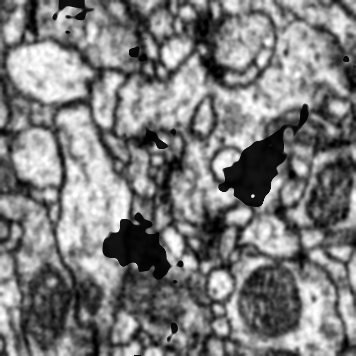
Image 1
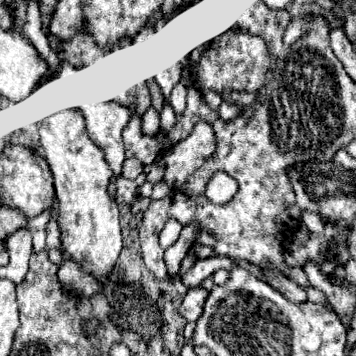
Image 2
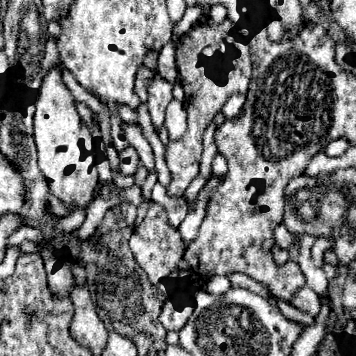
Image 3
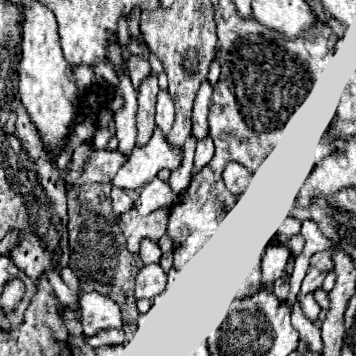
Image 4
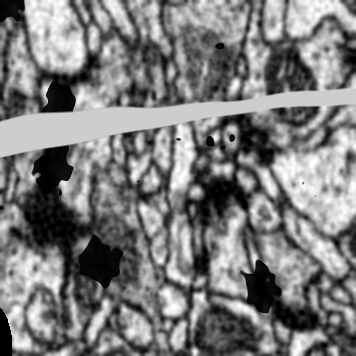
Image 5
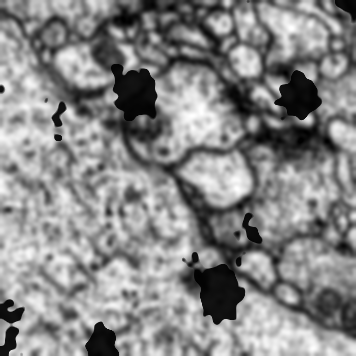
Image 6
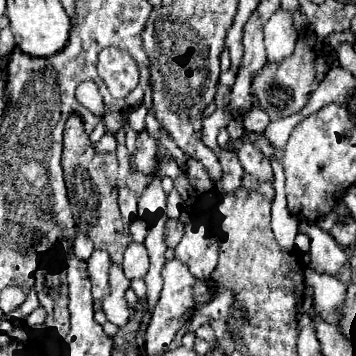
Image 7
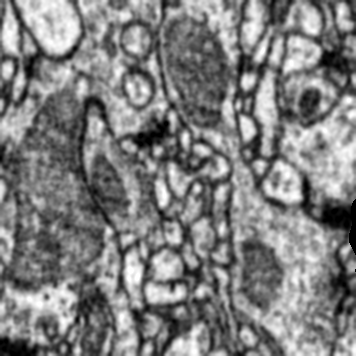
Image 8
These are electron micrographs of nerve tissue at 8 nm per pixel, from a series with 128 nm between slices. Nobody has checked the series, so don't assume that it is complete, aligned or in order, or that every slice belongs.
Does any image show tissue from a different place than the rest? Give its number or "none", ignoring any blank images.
6

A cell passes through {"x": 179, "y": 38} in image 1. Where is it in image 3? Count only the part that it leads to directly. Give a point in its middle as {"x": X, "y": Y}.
{"x": 176, "y": 121}

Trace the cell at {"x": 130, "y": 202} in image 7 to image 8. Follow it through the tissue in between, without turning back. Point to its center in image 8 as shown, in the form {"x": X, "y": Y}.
{"x": 175, "y": 235}

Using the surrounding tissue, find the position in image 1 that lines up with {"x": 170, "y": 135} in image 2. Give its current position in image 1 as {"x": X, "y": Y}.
{"x": 170, "y": 101}

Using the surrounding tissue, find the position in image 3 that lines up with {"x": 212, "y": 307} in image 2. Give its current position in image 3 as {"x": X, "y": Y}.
{"x": 205, "y": 322}

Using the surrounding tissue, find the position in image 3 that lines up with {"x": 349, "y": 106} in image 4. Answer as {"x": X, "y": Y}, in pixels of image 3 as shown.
{"x": 337, "y": 108}

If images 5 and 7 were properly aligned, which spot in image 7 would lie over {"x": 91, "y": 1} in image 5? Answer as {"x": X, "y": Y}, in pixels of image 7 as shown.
{"x": 76, "y": 11}

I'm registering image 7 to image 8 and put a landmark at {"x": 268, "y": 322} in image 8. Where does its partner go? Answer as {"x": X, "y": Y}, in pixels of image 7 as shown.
{"x": 232, "y": 317}

